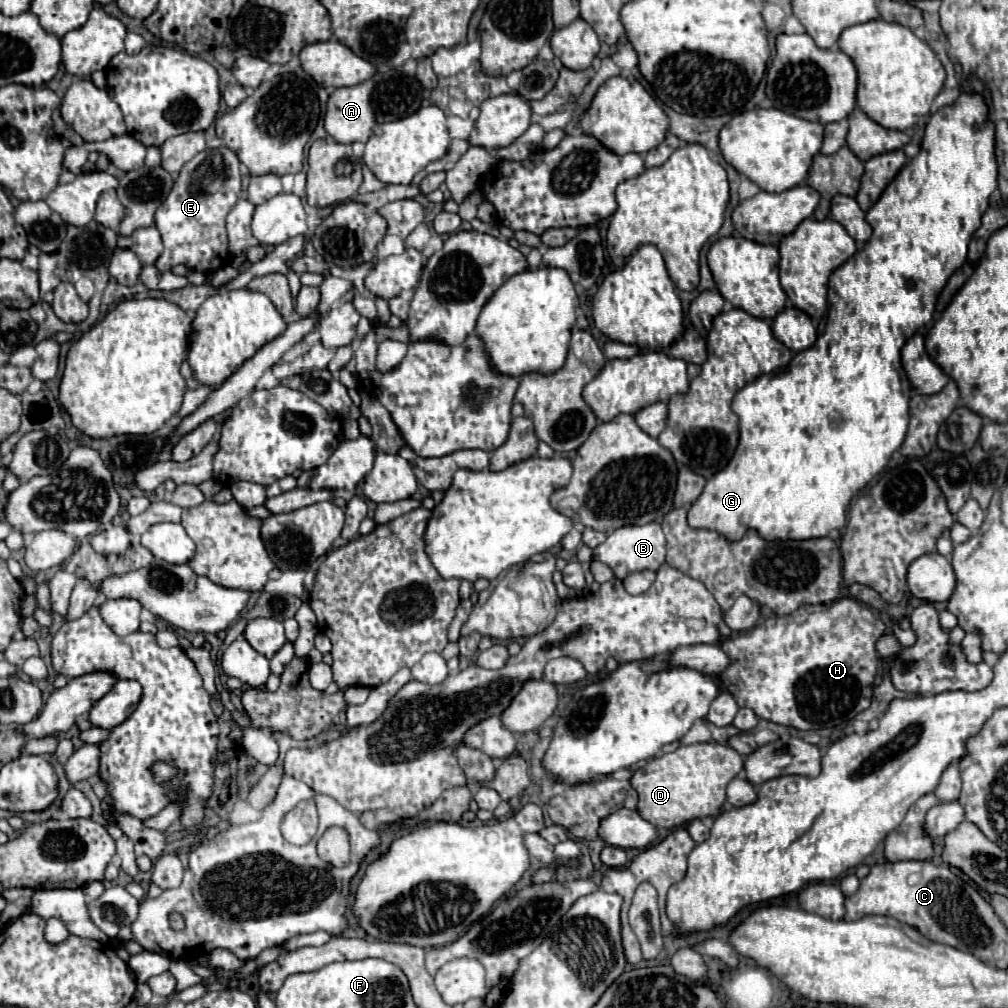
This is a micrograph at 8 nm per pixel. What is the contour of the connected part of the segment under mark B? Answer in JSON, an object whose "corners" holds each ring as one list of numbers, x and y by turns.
{"corners":[[649,523,649,525,625,525,621,529,615,529,605,543,593,549,593,559,605,563,611,567,615,577,623,579,627,573,641,571,641,569,653,569,657,571,665,563,665,535,659,523]]}

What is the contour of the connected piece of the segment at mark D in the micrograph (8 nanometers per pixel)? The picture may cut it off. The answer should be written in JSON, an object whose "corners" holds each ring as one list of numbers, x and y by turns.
{"corners":[[721,743,683,745,675,753,655,757,645,767,637,769,631,779,631,785,639,793,639,813,653,825,667,827,667,829,679,827,681,823,689,823,701,817,717,817,723,809,723,803,727,801,727,793,725,793,727,785,731,779,735,779,743,771,743,765,745,765,745,759,735,749,729,749,727,745,721,745]]}

